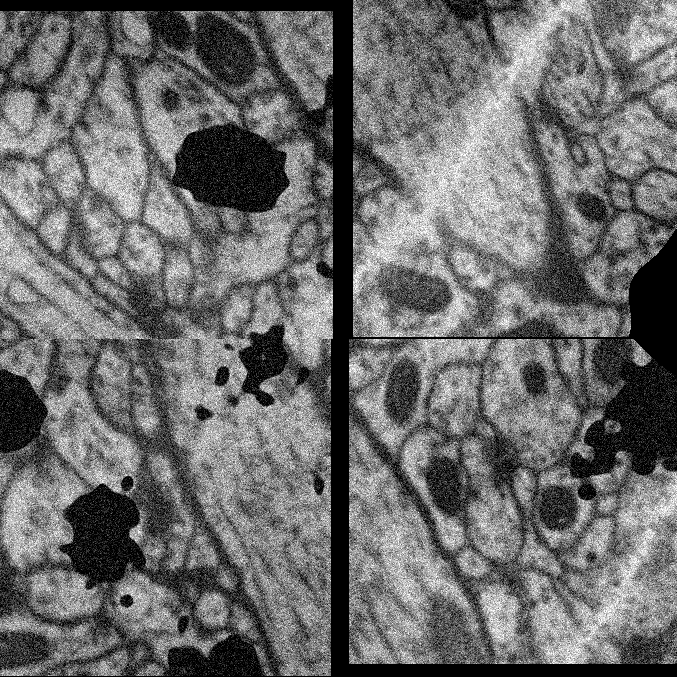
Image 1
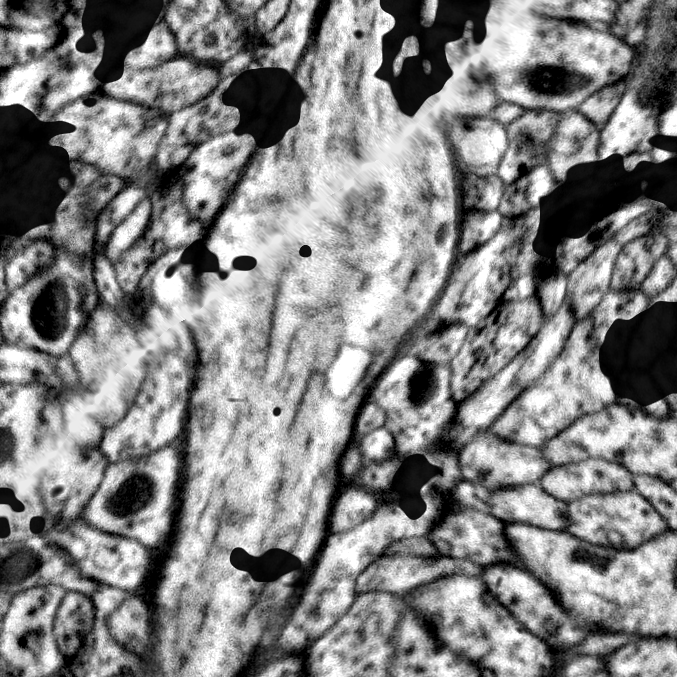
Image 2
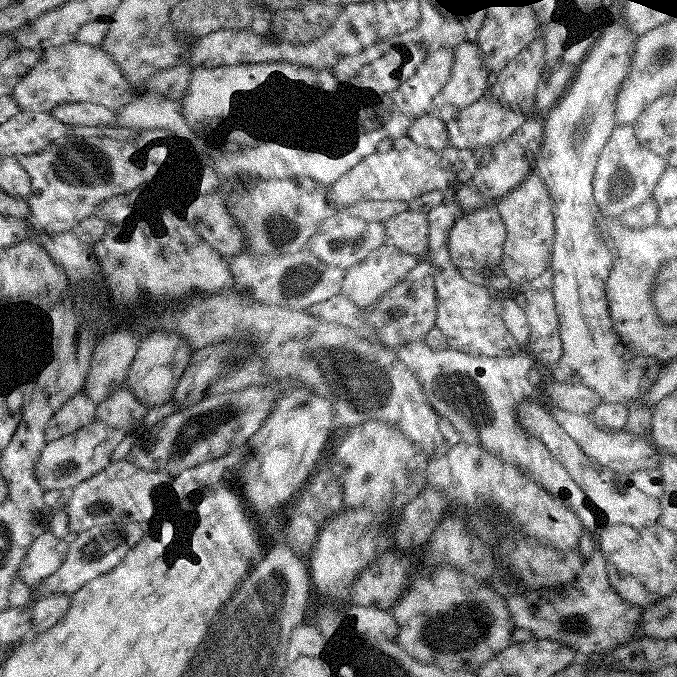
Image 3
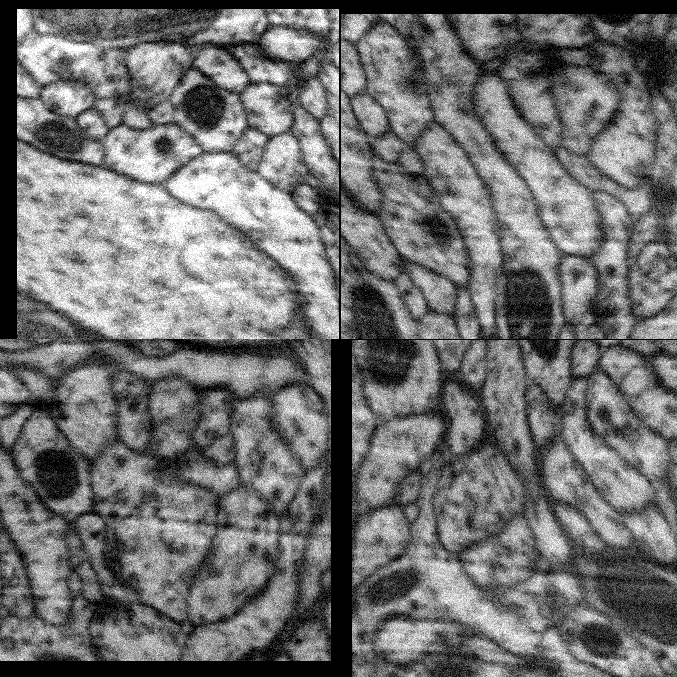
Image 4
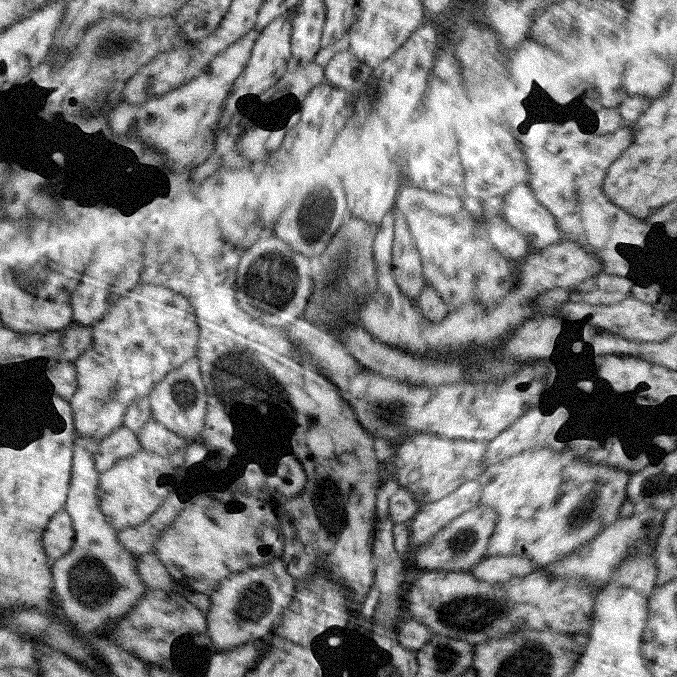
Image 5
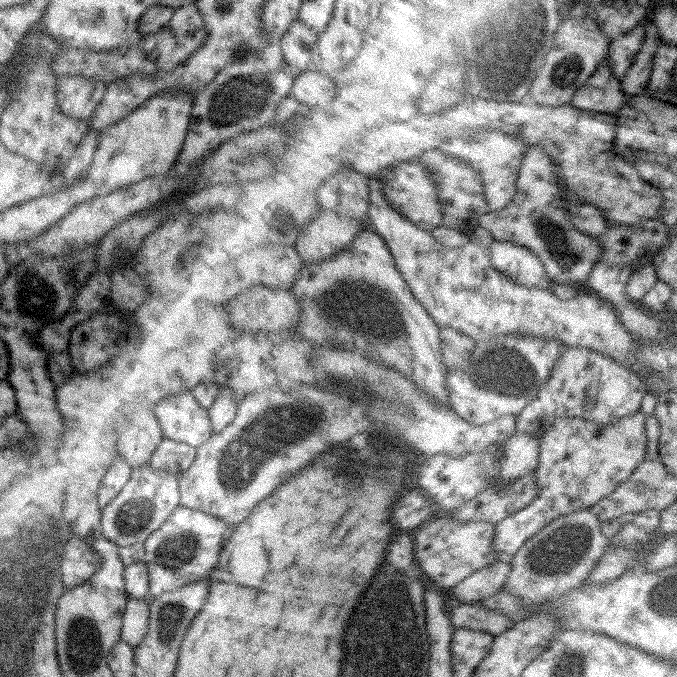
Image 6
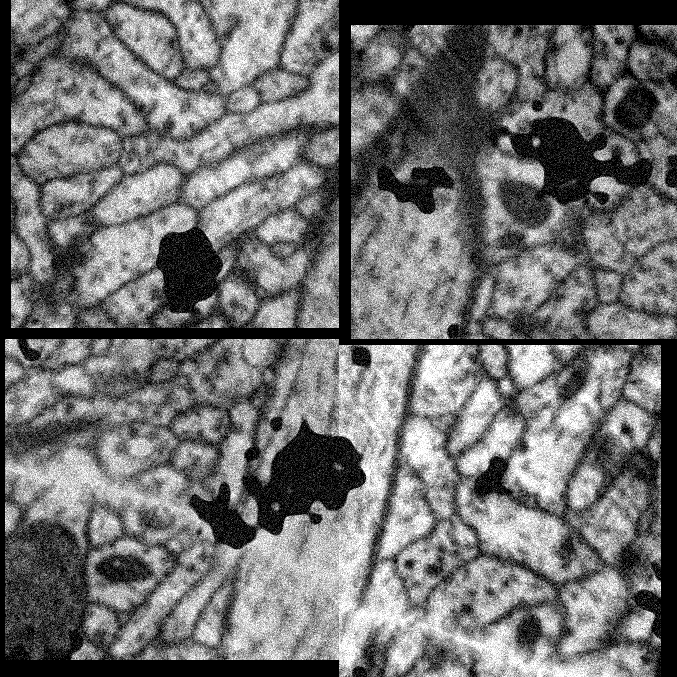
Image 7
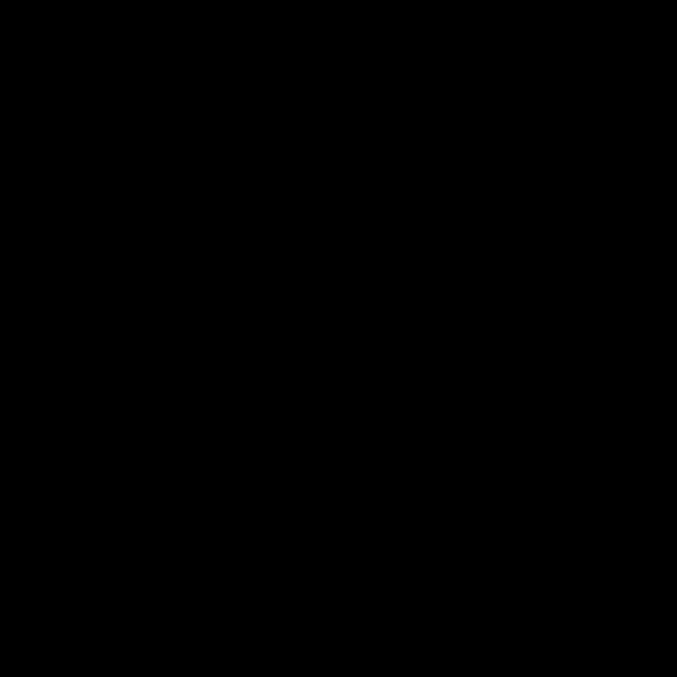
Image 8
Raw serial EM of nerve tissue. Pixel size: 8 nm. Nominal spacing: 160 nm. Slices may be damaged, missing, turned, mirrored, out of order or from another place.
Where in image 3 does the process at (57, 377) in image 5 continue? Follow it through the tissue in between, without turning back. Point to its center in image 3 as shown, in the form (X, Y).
(28, 268)

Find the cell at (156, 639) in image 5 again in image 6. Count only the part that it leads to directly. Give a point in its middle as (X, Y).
(135, 621)

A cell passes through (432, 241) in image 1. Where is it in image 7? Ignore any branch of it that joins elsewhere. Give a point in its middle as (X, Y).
(192, 566)

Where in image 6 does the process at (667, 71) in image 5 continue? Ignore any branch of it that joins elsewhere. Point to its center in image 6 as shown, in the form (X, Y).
(623, 51)

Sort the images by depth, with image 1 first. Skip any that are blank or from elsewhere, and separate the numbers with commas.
1, 2, 7, 4, 6, 3, 5

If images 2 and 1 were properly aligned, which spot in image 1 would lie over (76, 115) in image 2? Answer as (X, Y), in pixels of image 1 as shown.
(665, 11)

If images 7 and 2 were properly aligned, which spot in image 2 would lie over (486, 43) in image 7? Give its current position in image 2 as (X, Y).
(173, 669)

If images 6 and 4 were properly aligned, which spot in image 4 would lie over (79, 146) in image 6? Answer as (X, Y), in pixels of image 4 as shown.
(579, 153)

